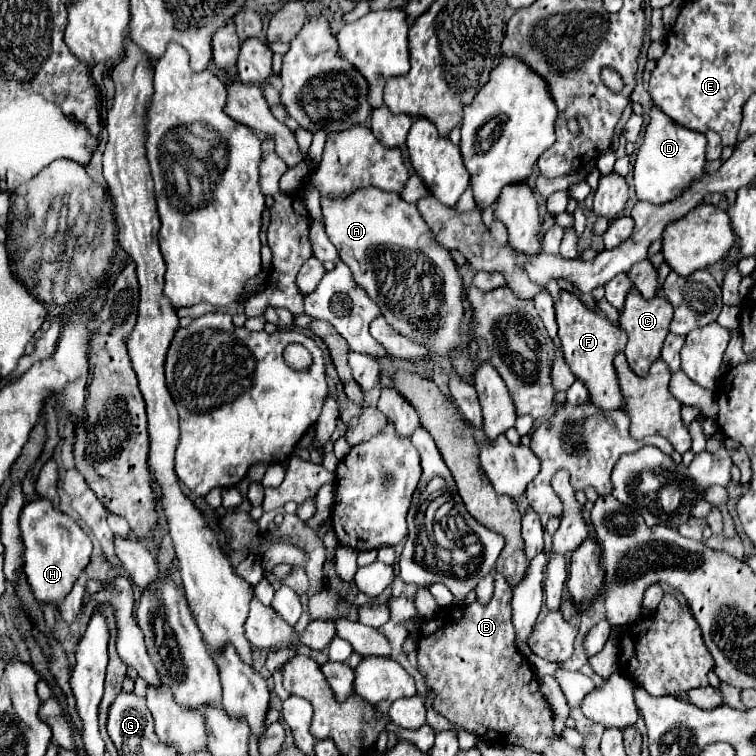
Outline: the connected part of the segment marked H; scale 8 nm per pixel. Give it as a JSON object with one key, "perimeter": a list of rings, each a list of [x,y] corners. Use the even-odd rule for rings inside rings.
{"perimeter":[[[38,497],[24,505],[20,513],[20,531],[24,543],[24,575],[34,599],[40,605],[58,605],[70,593],[82,569],[90,561],[90,539],[68,515],[56,511],[44,497]]]}

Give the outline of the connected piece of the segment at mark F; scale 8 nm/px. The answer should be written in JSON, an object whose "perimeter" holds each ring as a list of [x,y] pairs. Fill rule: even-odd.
{"perimeter":[[[560,291],[560,297],[554,301],[554,311],[556,311],[556,323],[558,323],[558,337],[562,343],[562,353],[564,359],[570,367],[570,371],[586,383],[590,391],[590,399],[594,405],[600,409],[618,409],[624,405],[624,399],[620,395],[618,379],[614,373],[612,359],[616,353],[624,351],[628,335],[612,325],[606,317],[594,313],[588,309],[574,293],[570,291]]]}

